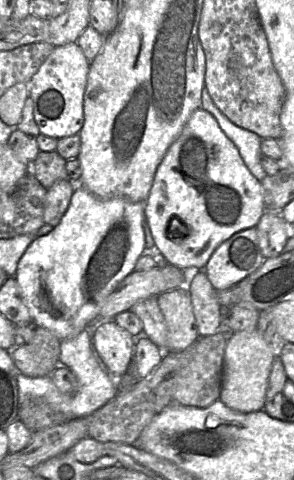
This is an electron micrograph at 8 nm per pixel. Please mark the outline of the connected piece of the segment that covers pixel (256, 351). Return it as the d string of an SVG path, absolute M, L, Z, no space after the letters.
M257 330L229 334L219 400L228 408L241 413L263 410L269 375L278 349L269 345Z

